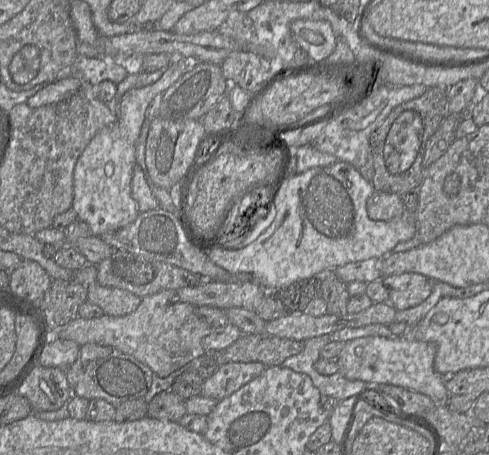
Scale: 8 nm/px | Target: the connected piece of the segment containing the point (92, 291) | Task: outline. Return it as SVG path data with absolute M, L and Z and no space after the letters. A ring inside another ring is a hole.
M95 282L87 287L87 300L99 306L105 315L125 316L135 311L142 298L123 289L100 285Z

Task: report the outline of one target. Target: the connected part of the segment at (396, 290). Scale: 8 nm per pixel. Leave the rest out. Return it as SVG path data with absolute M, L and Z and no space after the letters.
M419 273L388 276L382 282L389 292L389 303L396 310L418 306L430 296L433 289L433 280Z

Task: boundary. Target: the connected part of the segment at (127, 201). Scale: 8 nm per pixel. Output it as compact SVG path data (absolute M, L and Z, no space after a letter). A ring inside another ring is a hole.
M178 58L178 59L174 59L174 61L172 62L172 64L166 69L166 71L164 72L164 74L162 75L162 77L156 81L153 84L150 84L148 86L142 87L142 88L136 88L136 89L131 89L129 91L127 91L120 100L117 100L117 94L115 97L115 102L109 105L115 106L115 114L116 114L116 121L112 124L109 124L105 127L103 127L101 130L99 130L96 135L92 138L92 140L89 142L89 144L86 146L86 148L83 150L83 152L81 153L81 155L79 156L76 164L75 164L75 168L73 171L73 190L74 190L74 196L73 196L73 202L72 202L72 208L77 212L78 215L78 219L86 222L91 230L91 234L93 234L94 236L99 236L101 237L103 234L107 233L107 232L111 232L111 231L115 231L118 230L120 228L123 228L127 225L129 225L130 223L134 222L136 220L136 218L138 217L139 210L138 210L138 206L137 203L135 201L135 199L132 196L132 192L131 192L131 182L132 182L132 177L133 177L133 170L134 170L134 166L136 164L136 142L139 138L140 135L140 131L143 125L143 122L145 120L146 117L146 112L147 109L151 103L151 101L154 99L155 96L157 96L158 94L163 94L170 86L172 86L183 74L185 74L186 72L190 71L197 63L202 62L199 61L197 59L194 58Z

